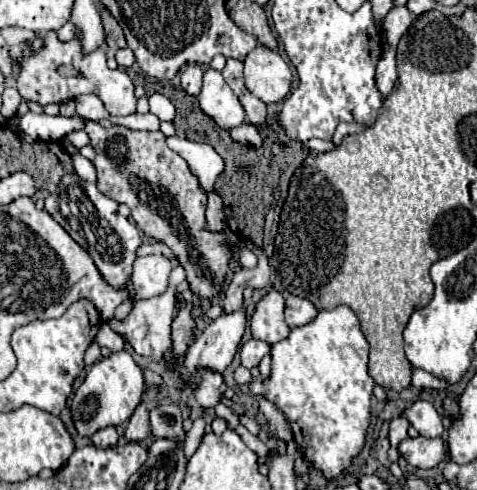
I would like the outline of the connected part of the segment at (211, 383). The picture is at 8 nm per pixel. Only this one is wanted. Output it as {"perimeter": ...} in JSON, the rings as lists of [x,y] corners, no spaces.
{"perimeter":[[[201,370],[201,384],[197,388],[197,402],[199,404],[219,404],[221,402],[221,392],[219,386],[223,384],[223,376],[211,370]]]}

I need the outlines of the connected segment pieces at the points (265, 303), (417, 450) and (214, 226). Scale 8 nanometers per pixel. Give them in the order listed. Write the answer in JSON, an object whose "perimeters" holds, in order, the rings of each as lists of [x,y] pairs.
{"perimeters":[[[[269,290],[255,306],[255,312],[251,316],[251,334],[257,340],[263,340],[267,344],[275,344],[289,334],[289,326],[283,320],[283,308],[285,298],[279,290]]],[[[405,438],[399,444],[399,454],[415,468],[433,468],[445,456],[445,444],[441,438]]],[[[211,192],[209,194],[209,204],[205,212],[205,230],[209,232],[219,232],[225,228],[225,214],[223,214],[223,202],[221,198]]]]}

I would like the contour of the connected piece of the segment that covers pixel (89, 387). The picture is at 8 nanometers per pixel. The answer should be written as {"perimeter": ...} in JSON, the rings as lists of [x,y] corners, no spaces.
{"perimeter":[[[113,352],[109,358],[101,358],[89,370],[81,386],[75,390],[71,400],[71,416],[81,436],[91,436],[101,428],[117,426],[129,420],[133,410],[139,406],[145,392],[145,380],[141,368],[135,364],[129,352]]]}

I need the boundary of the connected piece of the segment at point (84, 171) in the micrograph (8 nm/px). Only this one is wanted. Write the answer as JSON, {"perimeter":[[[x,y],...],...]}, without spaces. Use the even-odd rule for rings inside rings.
{"perimeter":[[[77,150],[75,154],[71,154],[71,160],[73,160],[73,168],[75,168],[75,172],[77,172],[79,178],[83,178],[83,180],[87,180],[87,182],[95,182],[95,180],[97,180],[93,162],[89,162],[87,158],[83,158],[79,150]]]}

